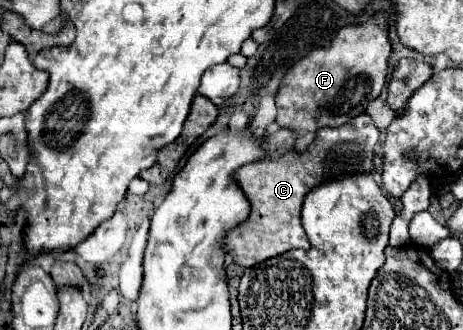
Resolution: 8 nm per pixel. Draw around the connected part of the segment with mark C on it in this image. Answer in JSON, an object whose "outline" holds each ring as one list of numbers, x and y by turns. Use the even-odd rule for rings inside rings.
{"outline":[[368,114,352,118,344,128,320,128,316,140,306,152,296,152,292,146,292,130,280,128,268,138,268,156,236,170,236,182,250,200,250,218,232,228,224,240,226,252,234,254,234,262,250,268,266,258,282,254,284,250,310,248,306,232,302,228,302,202,308,190,340,180,354,174,370,174,374,168,374,150,378,146,378,130],[350,128,350,130,348,130]]}

